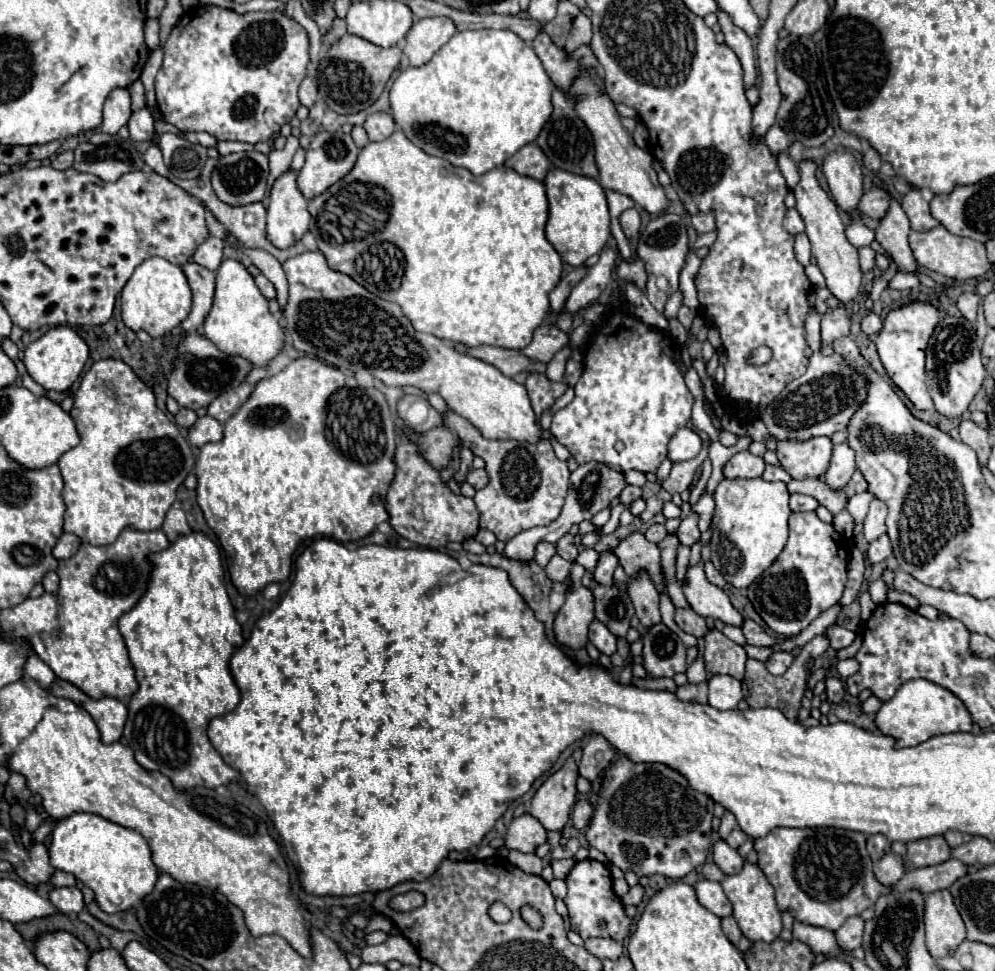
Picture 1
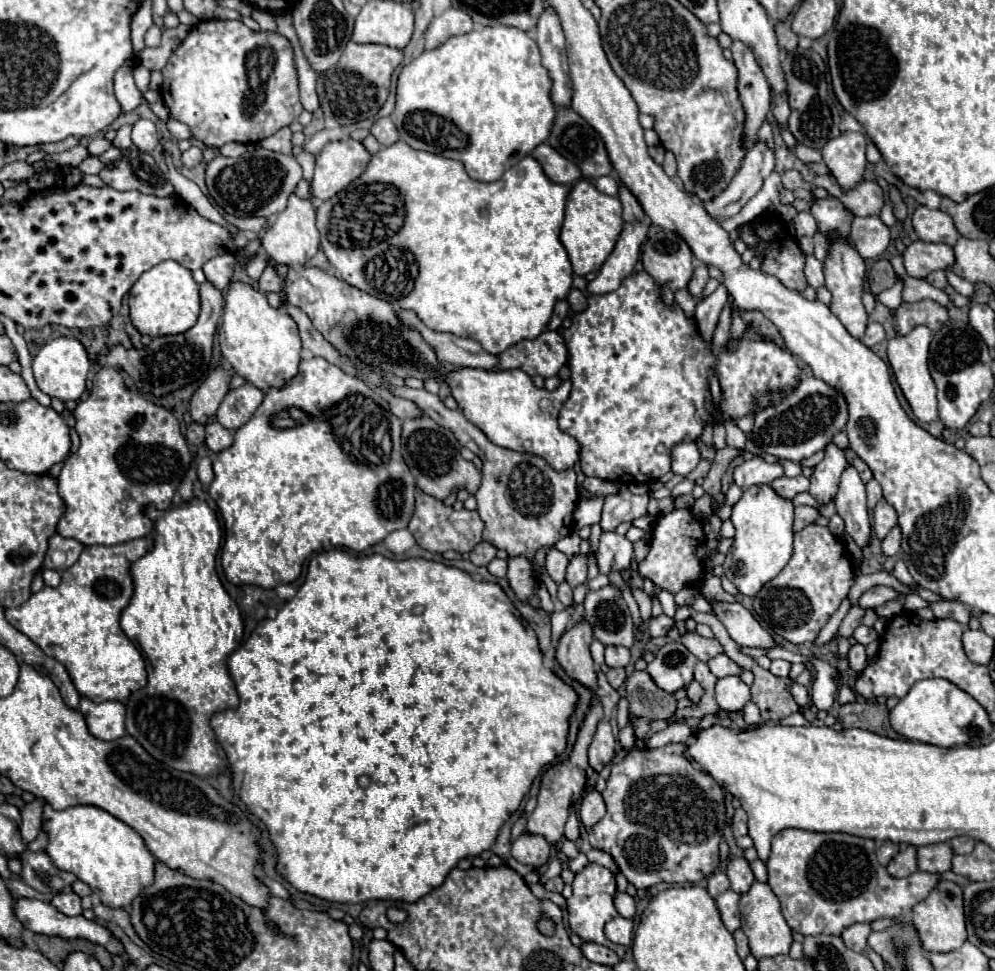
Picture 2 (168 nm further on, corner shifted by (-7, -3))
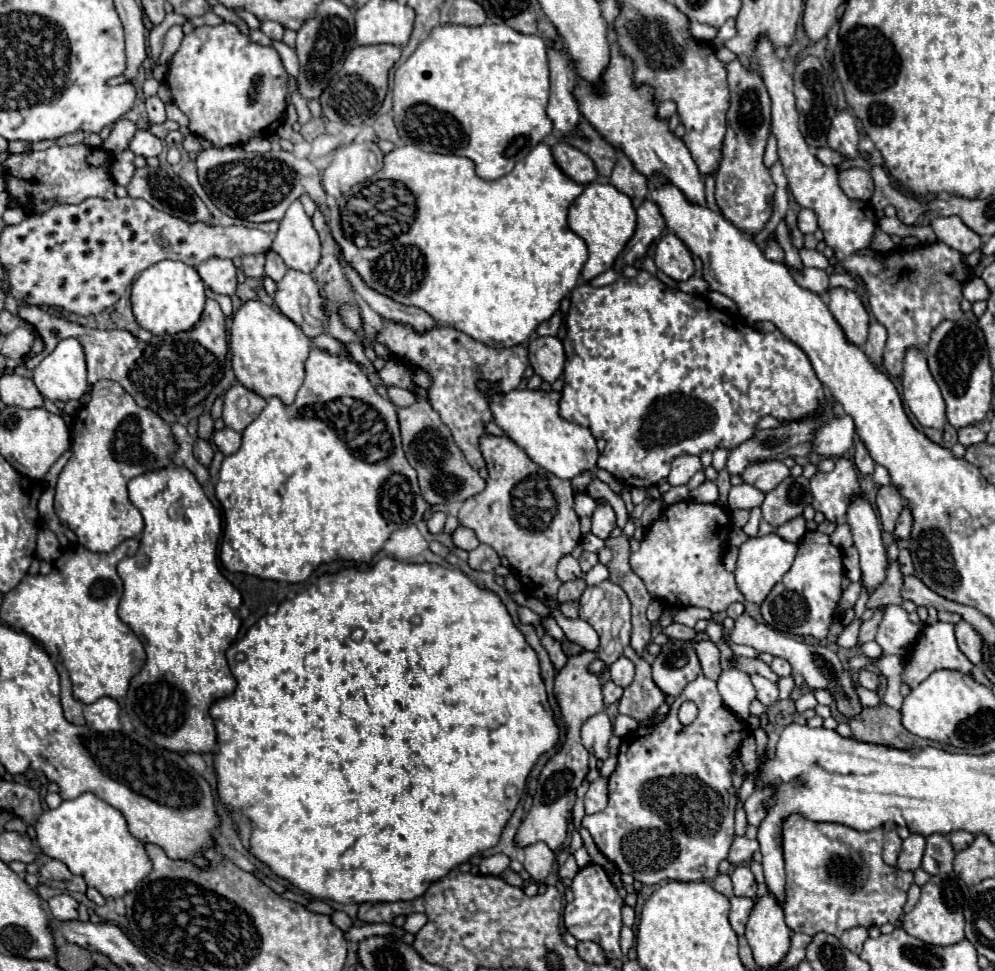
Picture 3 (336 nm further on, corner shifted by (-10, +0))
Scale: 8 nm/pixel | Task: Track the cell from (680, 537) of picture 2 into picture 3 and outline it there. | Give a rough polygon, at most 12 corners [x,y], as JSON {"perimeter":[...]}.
{"perimeter":[[676,502],[630,566],[666,608],[744,602],[730,512]]}

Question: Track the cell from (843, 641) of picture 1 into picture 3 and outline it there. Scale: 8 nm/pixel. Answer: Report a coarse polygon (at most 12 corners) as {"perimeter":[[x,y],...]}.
{"perimeter":[[862,670],[858,680],[868,690],[880,688],[876,674]]}

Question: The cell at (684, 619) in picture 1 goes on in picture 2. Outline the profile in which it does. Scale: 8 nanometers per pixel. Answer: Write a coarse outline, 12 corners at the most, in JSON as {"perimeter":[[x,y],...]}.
{"perimeter":[[691,617],[683,643],[699,661],[723,653],[717,639],[697,635]]}

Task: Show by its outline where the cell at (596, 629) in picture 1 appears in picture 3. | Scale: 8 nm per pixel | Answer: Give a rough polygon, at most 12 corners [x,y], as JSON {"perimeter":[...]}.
{"perimeter":[[618,658],[610,666],[610,678],[620,688],[634,680],[634,664]]}

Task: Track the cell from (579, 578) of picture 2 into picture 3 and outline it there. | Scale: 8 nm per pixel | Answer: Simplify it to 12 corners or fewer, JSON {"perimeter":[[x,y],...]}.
{"perimeter":[[582,578],[564,582],[558,590],[558,602],[580,600],[586,588]]}

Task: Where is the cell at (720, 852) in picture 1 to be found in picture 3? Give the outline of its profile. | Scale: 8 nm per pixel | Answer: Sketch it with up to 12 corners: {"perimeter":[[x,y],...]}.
{"perimeter":[[746,866],[732,870],[734,894],[756,896],[756,880]]}

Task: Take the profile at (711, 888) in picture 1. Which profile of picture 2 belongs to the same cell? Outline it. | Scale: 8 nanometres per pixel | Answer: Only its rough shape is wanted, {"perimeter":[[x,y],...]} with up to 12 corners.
{"perimeter":[[721,893],[717,909],[729,931],[739,929],[739,895]]}

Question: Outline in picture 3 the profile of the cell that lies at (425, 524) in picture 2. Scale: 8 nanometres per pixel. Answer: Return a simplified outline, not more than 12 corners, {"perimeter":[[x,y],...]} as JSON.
{"perimeter":[[458,526],[452,534],[456,548],[466,552],[478,548],[476,534]]}

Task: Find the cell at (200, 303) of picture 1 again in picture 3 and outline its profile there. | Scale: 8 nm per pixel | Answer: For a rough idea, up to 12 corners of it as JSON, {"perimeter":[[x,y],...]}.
{"perimeter":[[206,300],[194,328],[152,336],[86,328],[20,304],[46,342],[76,338],[88,384],[114,380],[166,422],[224,376],[226,322]]}

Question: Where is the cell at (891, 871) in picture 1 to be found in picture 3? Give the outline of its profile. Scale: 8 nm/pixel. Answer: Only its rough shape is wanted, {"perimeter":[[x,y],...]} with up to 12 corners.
{"perimeter":[[910,834],[898,854],[900,870],[920,868],[926,838]]}

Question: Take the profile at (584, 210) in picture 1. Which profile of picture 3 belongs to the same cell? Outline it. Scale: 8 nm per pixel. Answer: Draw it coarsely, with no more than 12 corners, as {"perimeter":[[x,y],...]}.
{"perimeter":[[592,182],[568,210],[582,278],[612,268],[636,230],[630,198]]}

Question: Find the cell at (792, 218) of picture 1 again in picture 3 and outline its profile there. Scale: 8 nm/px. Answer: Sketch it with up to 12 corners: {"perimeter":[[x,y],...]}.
{"perimeter":[[802,208],[798,228],[802,234],[816,232],[816,214]]}

